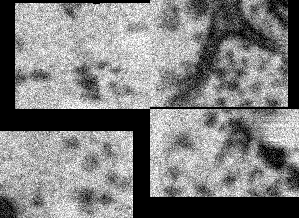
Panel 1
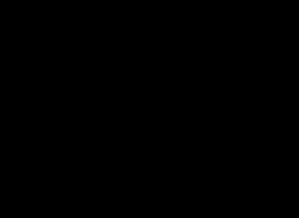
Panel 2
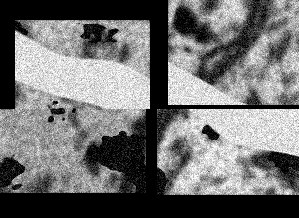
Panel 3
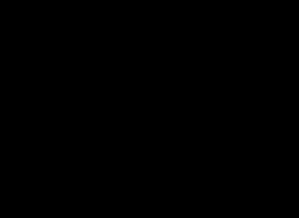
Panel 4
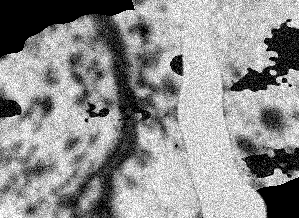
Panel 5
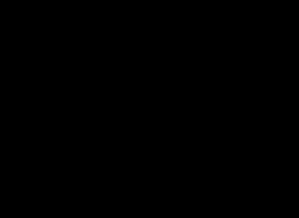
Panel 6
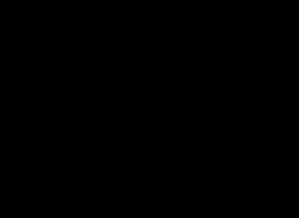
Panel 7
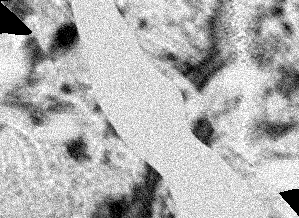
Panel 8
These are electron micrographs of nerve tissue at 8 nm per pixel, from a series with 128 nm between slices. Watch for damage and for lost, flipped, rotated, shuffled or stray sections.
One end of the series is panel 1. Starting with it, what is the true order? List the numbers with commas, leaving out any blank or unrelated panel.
1, 3, 8, 5

